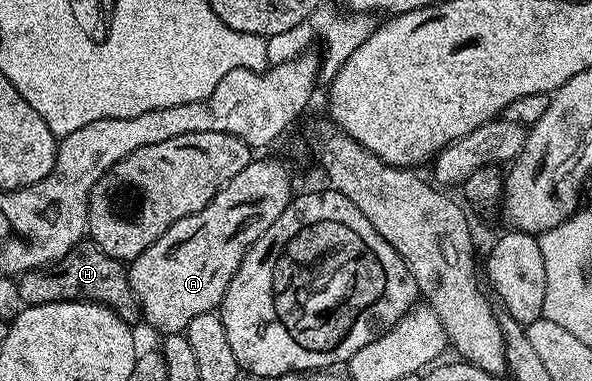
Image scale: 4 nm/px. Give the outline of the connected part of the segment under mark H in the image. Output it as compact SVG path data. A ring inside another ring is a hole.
M83 242L73 248L64 258L42 268L34 268L17 277L20 298L26 306L31 304L55 304L80 300L105 304L126 324L134 326L142 320L142 308L138 305L136 294L132 290L132 282L127 265L121 260L104 254L93 242Z

